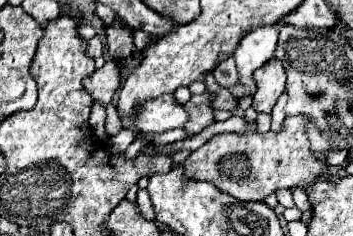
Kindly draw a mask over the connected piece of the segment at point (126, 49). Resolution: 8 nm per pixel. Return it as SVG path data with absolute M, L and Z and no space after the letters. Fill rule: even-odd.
M109 26L107 30L107 54L121 64L133 54L133 30L123 26Z

